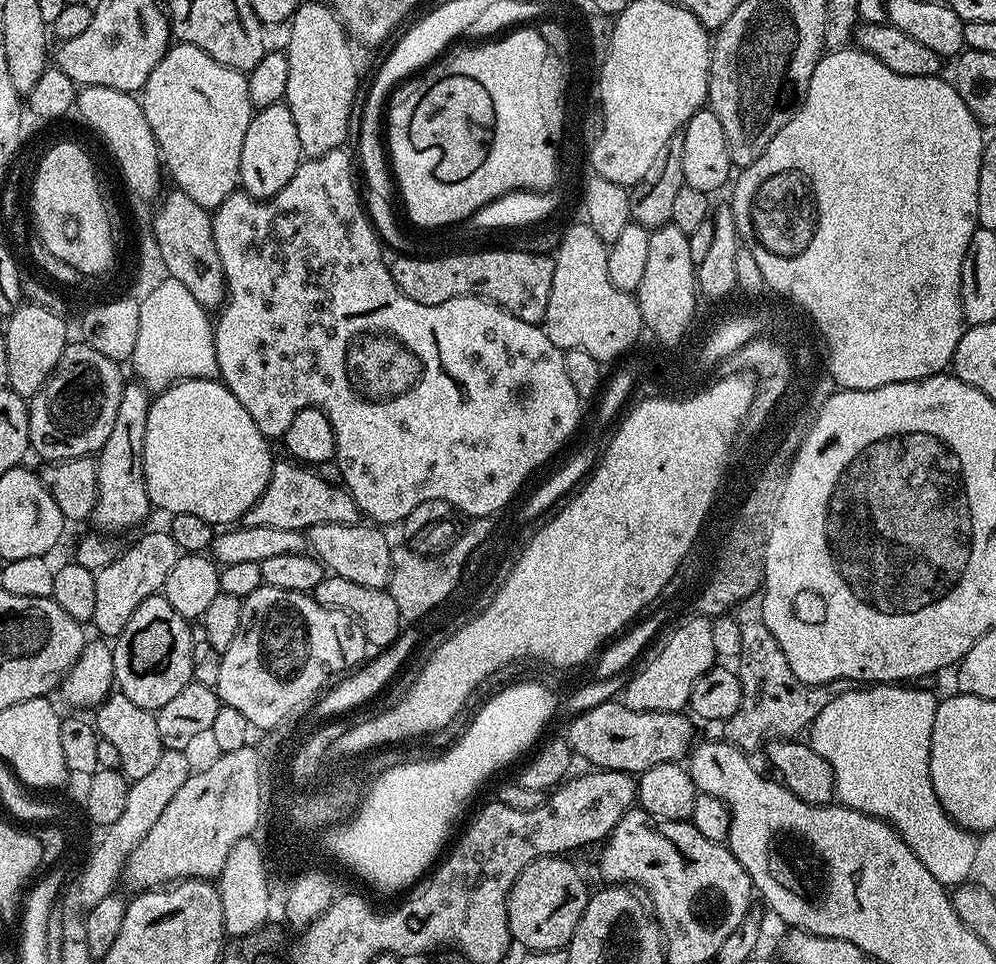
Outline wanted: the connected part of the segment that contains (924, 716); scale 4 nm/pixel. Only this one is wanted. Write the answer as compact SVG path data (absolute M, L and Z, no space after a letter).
M880 682L875 686L853 686L846 694L832 697L830 702L826 702L822 714L818 714L818 718L810 726L810 733L812 732L810 743L813 750L824 759L825 765L829 769L832 767L832 776L836 779L836 792L840 795L837 796L839 803L846 808L865 812L867 816L876 816L879 820L885 820L903 838L906 846L910 846L910 850L914 850L914 854L918 854L918 862L922 862L922 866L926 866L926 870L930 870L930 874L934 874L934 878L938 878L940 884L959 886L965 883L971 874L970 865L973 864L977 837L967 828L963 828L961 824L955 824L946 814L942 802L938 802L938 794L934 794L930 778L930 734L934 730L938 696L932 692L927 692L924 688L916 687L920 686L901 686L896 682Z

